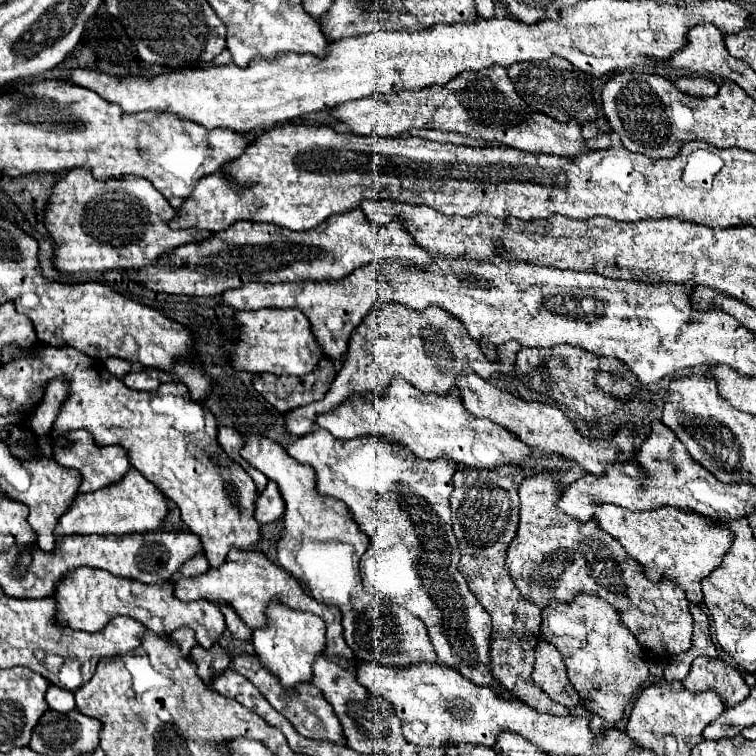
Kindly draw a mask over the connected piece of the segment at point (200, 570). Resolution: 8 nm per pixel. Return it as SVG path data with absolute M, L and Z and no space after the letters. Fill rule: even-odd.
M199 554L199 556L195 556L185 568L181 568L181 574L185 576L185 578L195 578L195 576L201 576L201 574L205 574L209 570L209 564L207 564L207 558L203 556L203 554Z

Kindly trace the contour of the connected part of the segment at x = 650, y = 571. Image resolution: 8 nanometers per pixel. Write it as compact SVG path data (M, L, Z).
M597 504L593 520L621 542L625 552L635 558L643 570L645 576L651 578L651 582L671 580L677 582L687 594L687 600L693 604L699 604L703 600L701 592L701 578L705 578L715 566L721 564L721 558L729 550L733 542L733 534L721 526L713 526L703 516L679 510L671 506L661 506L647 512L631 512L613 504Z

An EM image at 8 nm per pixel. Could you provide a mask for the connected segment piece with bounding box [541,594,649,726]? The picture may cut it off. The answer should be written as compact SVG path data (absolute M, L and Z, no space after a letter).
M589 594L577 596L571 604L553 602L543 610L541 630L545 640L559 648L583 708L603 718L607 724L619 724L625 706L649 678L649 660L643 648L637 646L635 636L629 634L629 628L621 624L613 606Z

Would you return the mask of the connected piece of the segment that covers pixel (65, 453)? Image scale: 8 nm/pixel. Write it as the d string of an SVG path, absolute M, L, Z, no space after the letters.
M77 430L77 432L71 432L67 434L69 438L69 446L63 448L63 450L55 450L55 460L61 464L61 466L67 466L67 468L77 468L81 472L81 486L79 490L81 492L95 492L95 490L101 490L101 488L107 488L111 484L115 484L119 478L123 478L123 474L129 472L129 458L125 458L125 450L121 450L121 446L95 446L93 438L89 436L89 432L85 430Z

